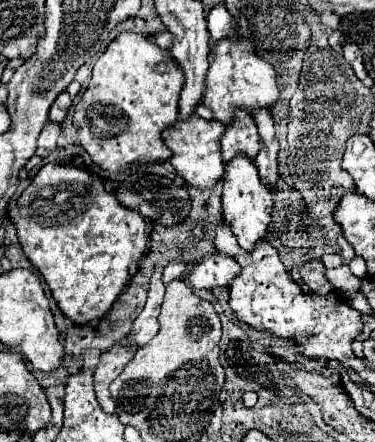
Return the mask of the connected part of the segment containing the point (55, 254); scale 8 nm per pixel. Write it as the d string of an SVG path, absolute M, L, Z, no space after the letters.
M46 163L18 197L16 231L26 257L42 273L62 313L76 325L86 325L110 311L112 303L134 275L142 255L148 251L146 221L140 213L126 209L114 193L96 185L90 173L58 163Z

